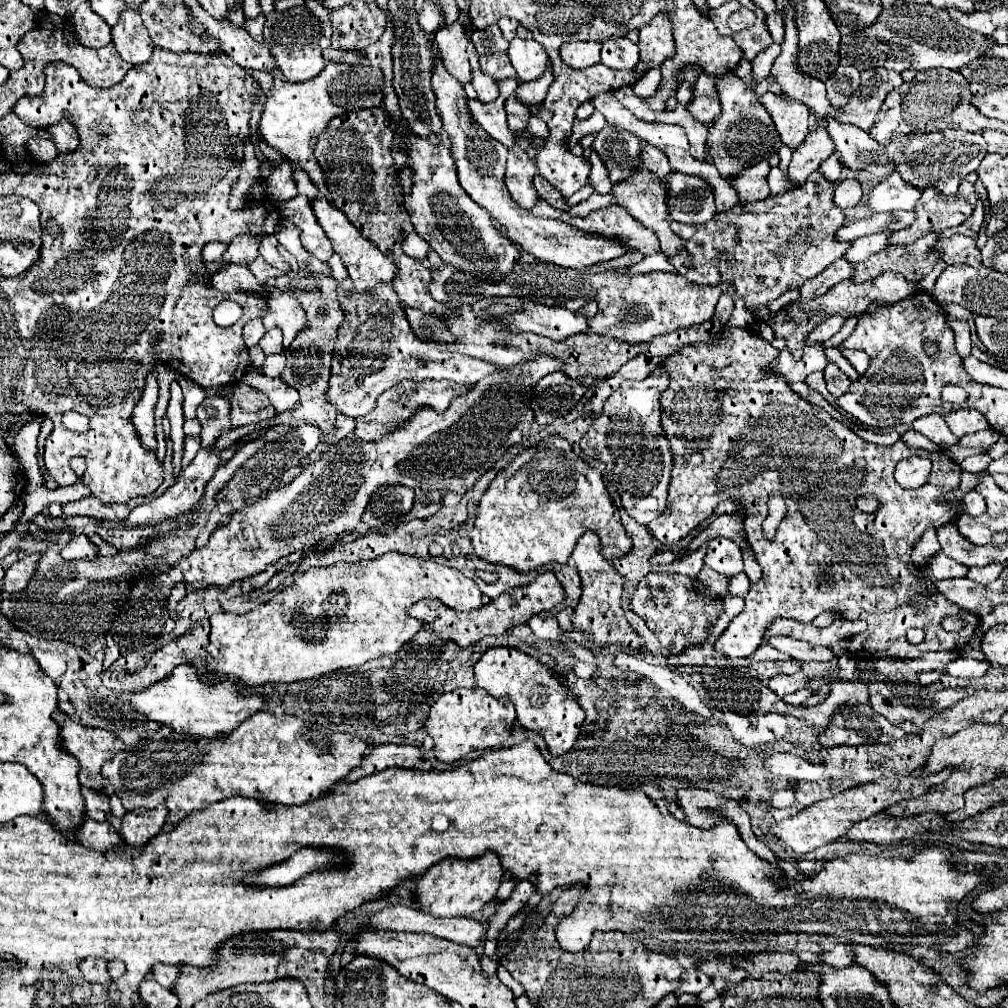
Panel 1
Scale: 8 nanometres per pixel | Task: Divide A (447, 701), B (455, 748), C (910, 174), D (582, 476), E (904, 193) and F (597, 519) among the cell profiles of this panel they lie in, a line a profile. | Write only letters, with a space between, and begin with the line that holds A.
A B
C
D F
E

